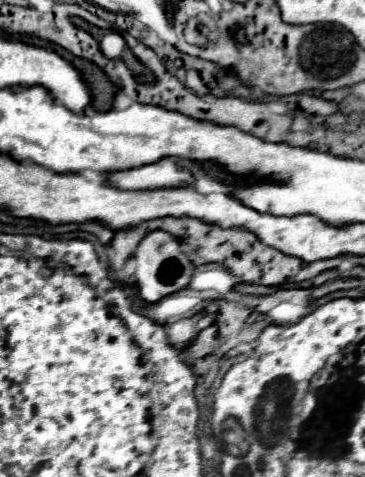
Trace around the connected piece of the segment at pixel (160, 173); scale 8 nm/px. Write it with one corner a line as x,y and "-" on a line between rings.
162,159
152,165
142,165
130,171
108,173
108,177
120,189
158,189
158,187
178,187
182,183
192,183
192,173
182,171
174,159

